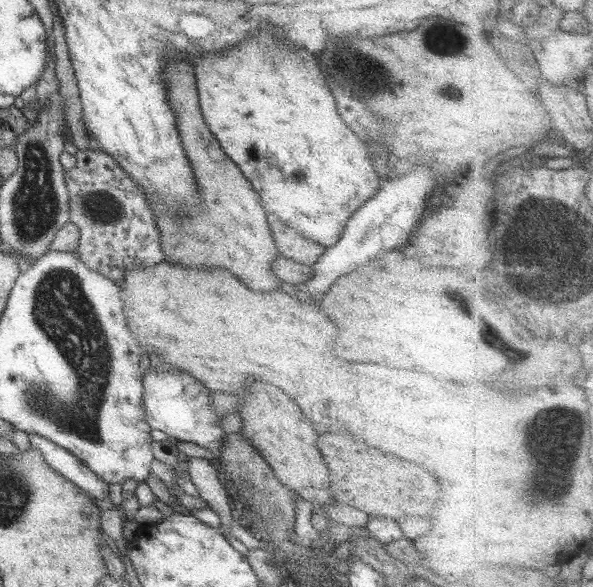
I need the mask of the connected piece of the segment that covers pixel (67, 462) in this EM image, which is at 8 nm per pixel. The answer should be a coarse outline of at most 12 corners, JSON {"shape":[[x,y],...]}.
{"shape":[[28,432],[34,450],[62,477],[94,498],[110,483],[64,447]]}

